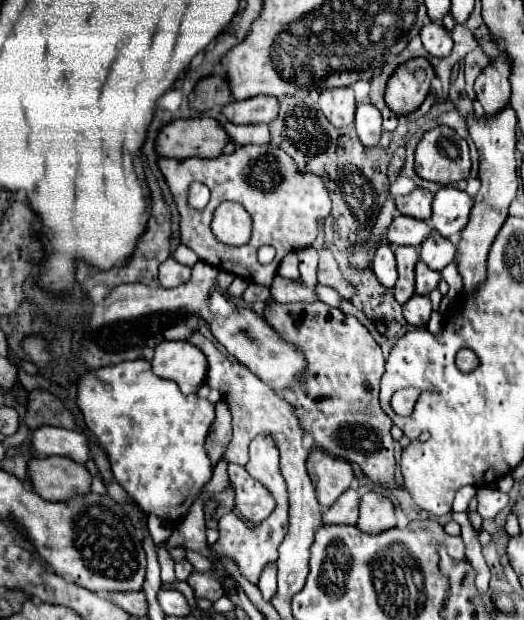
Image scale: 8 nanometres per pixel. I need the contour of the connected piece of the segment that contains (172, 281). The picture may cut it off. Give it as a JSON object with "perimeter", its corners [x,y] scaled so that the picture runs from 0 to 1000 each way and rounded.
{"perimeter":[[[319,418],[303,431],[303,453],[311,463],[338,463],[361,453],[361,447],[365,447],[365,431],[345,427],[334,418]]]}

